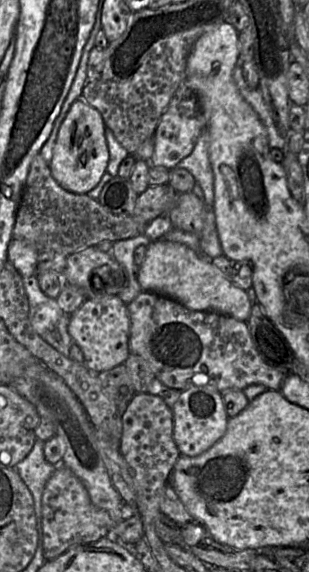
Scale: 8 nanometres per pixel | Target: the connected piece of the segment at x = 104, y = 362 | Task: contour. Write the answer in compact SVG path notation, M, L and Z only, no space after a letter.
M119 295L87 299L70 315L69 334L82 350L84 365L94 373L108 371L122 365L130 355L130 318L127 305Z

